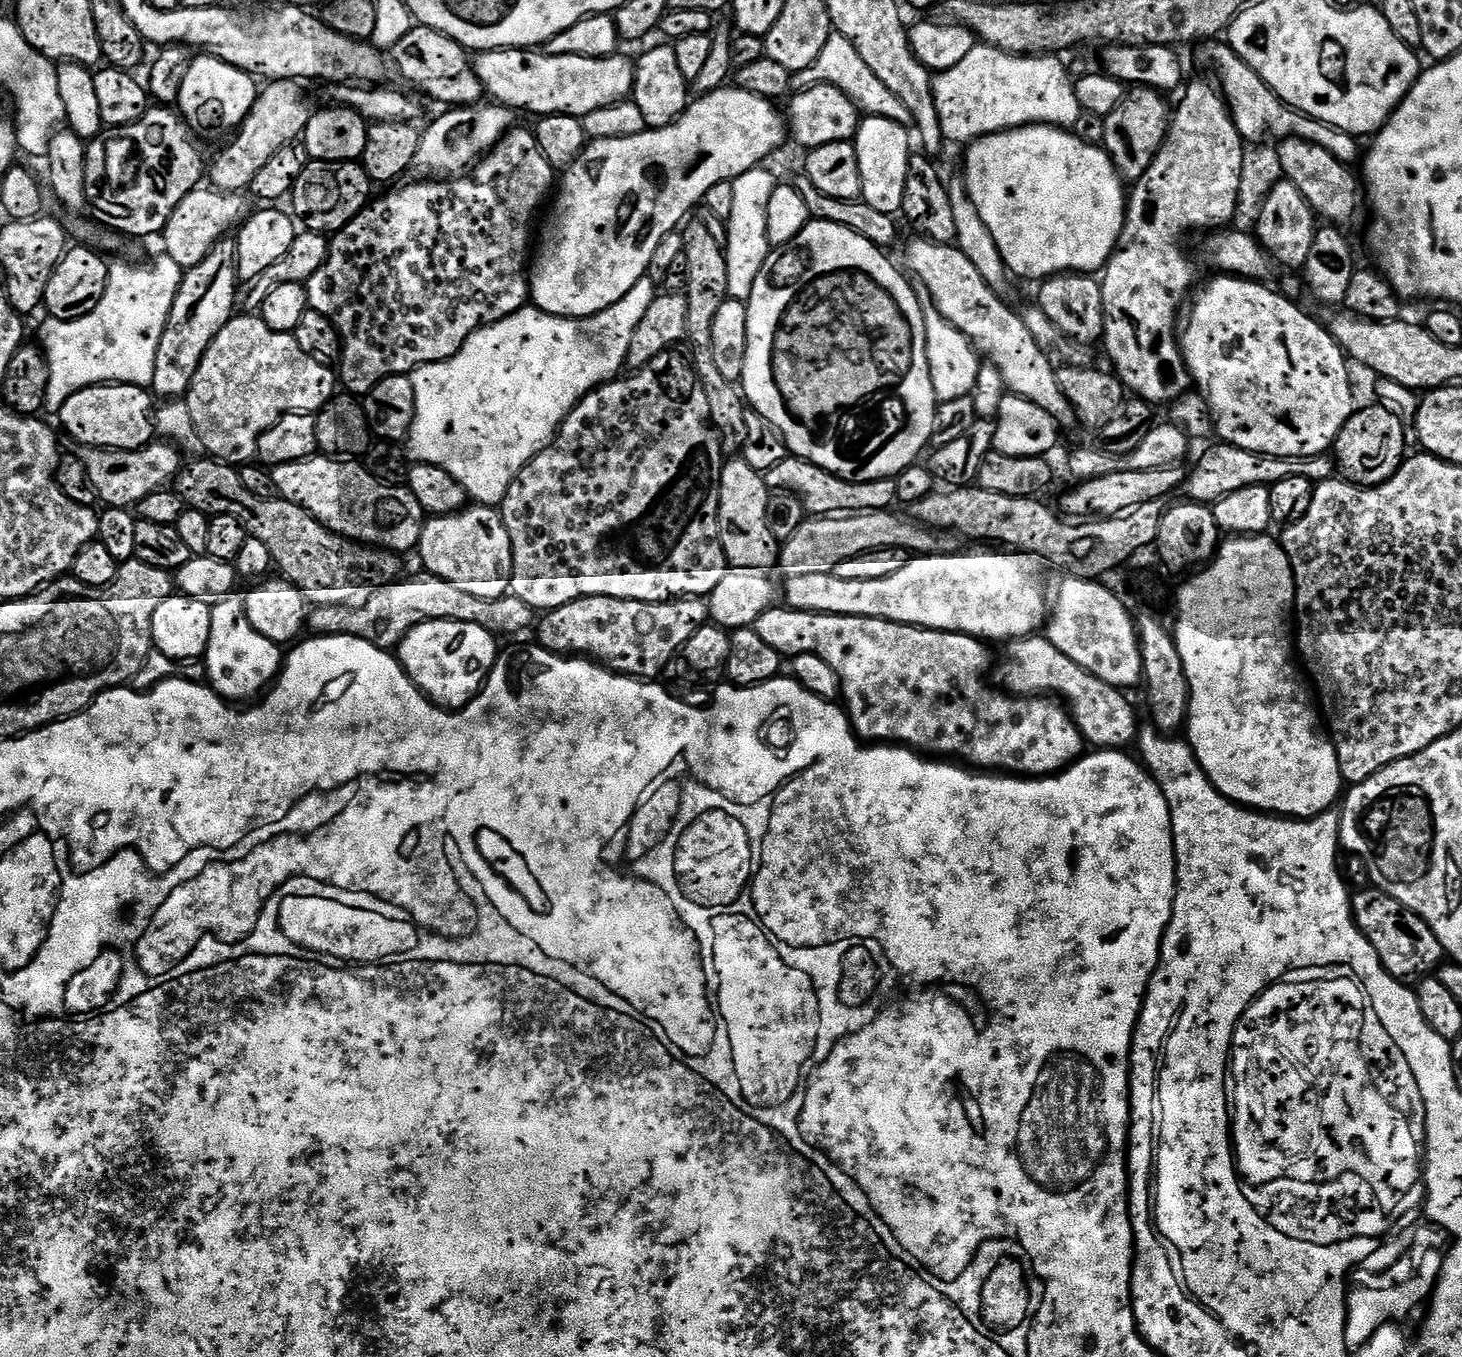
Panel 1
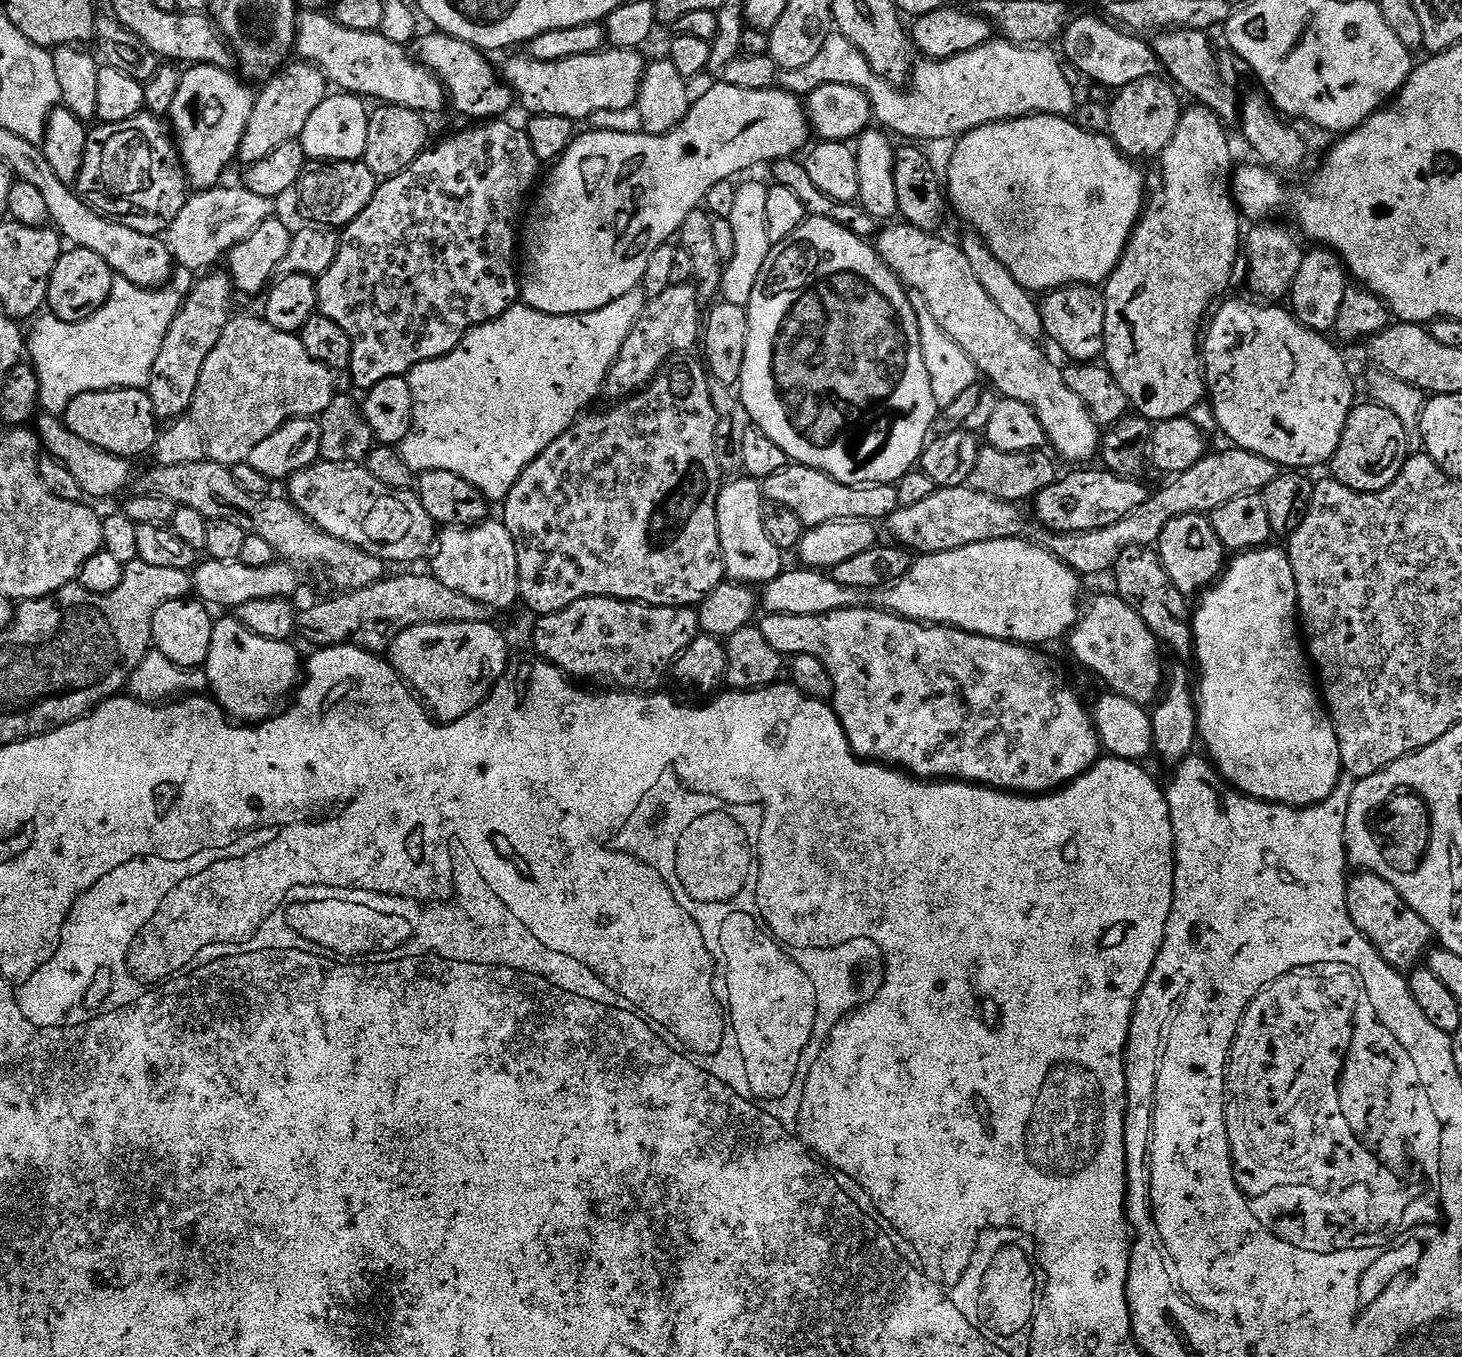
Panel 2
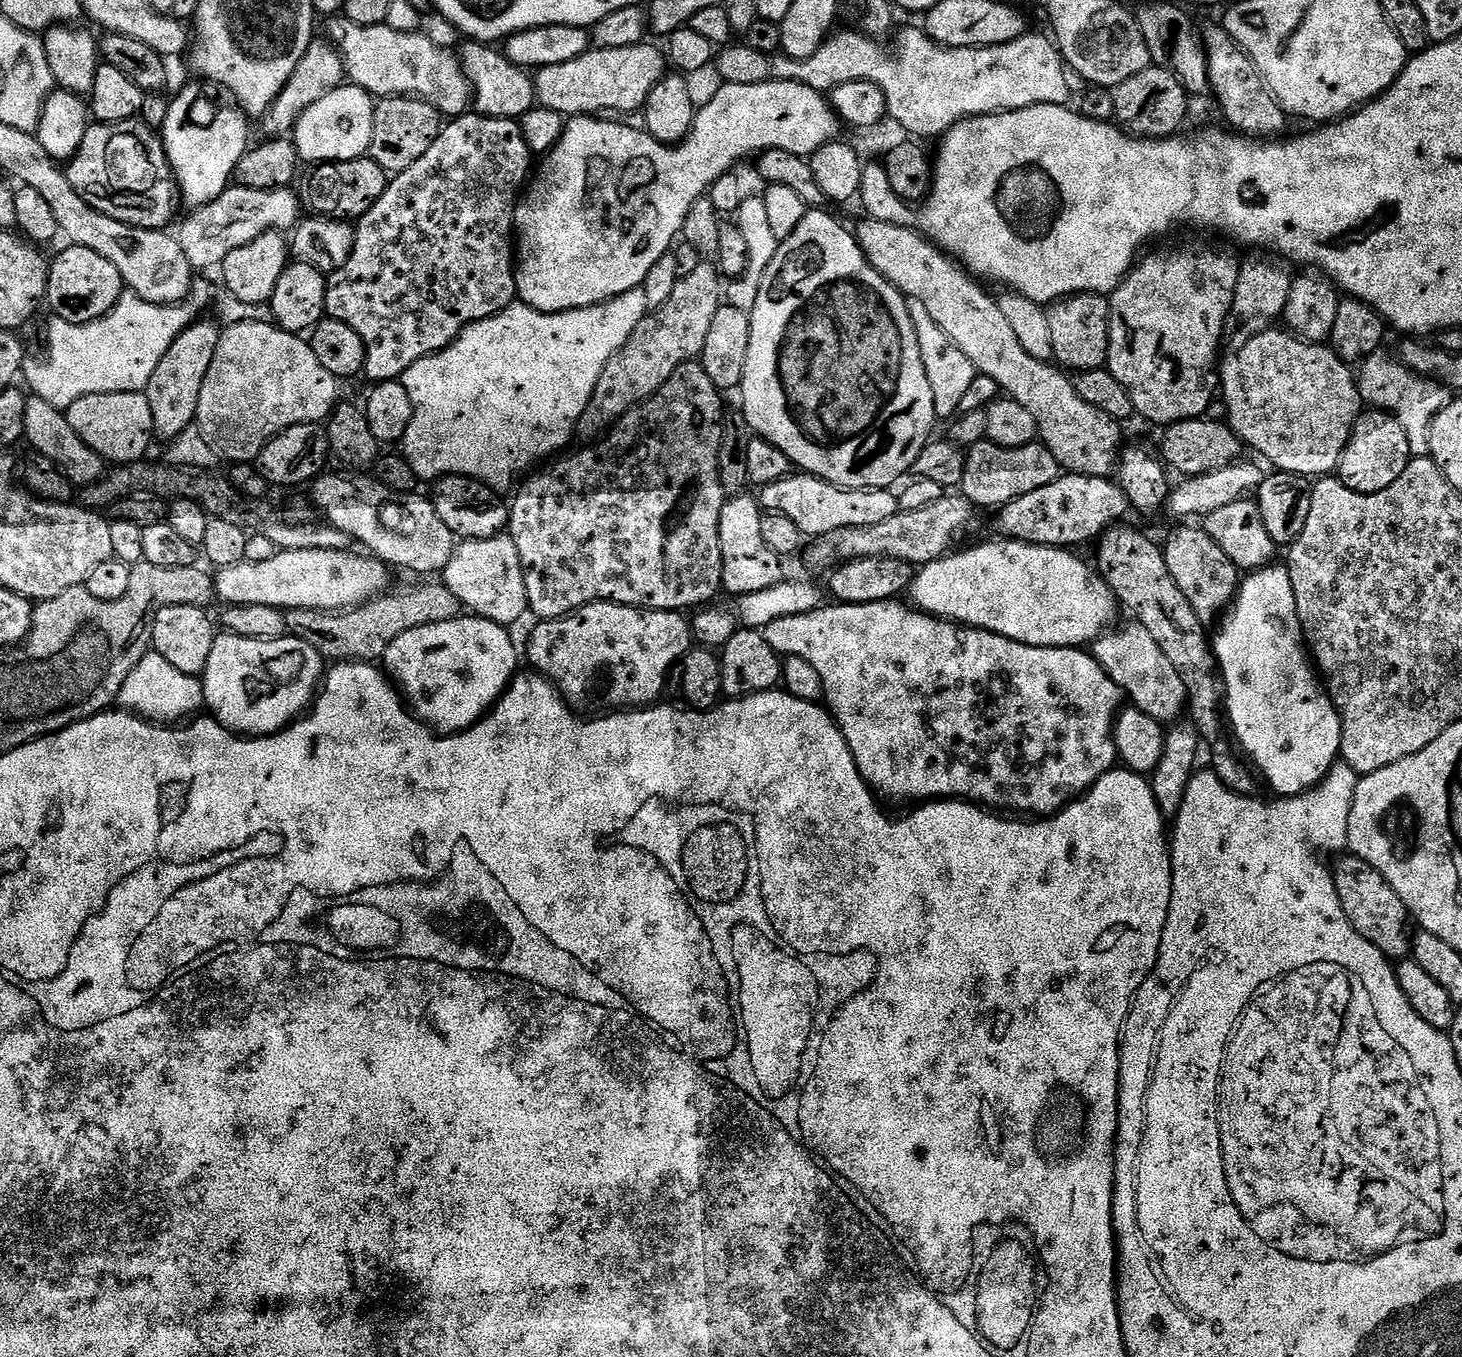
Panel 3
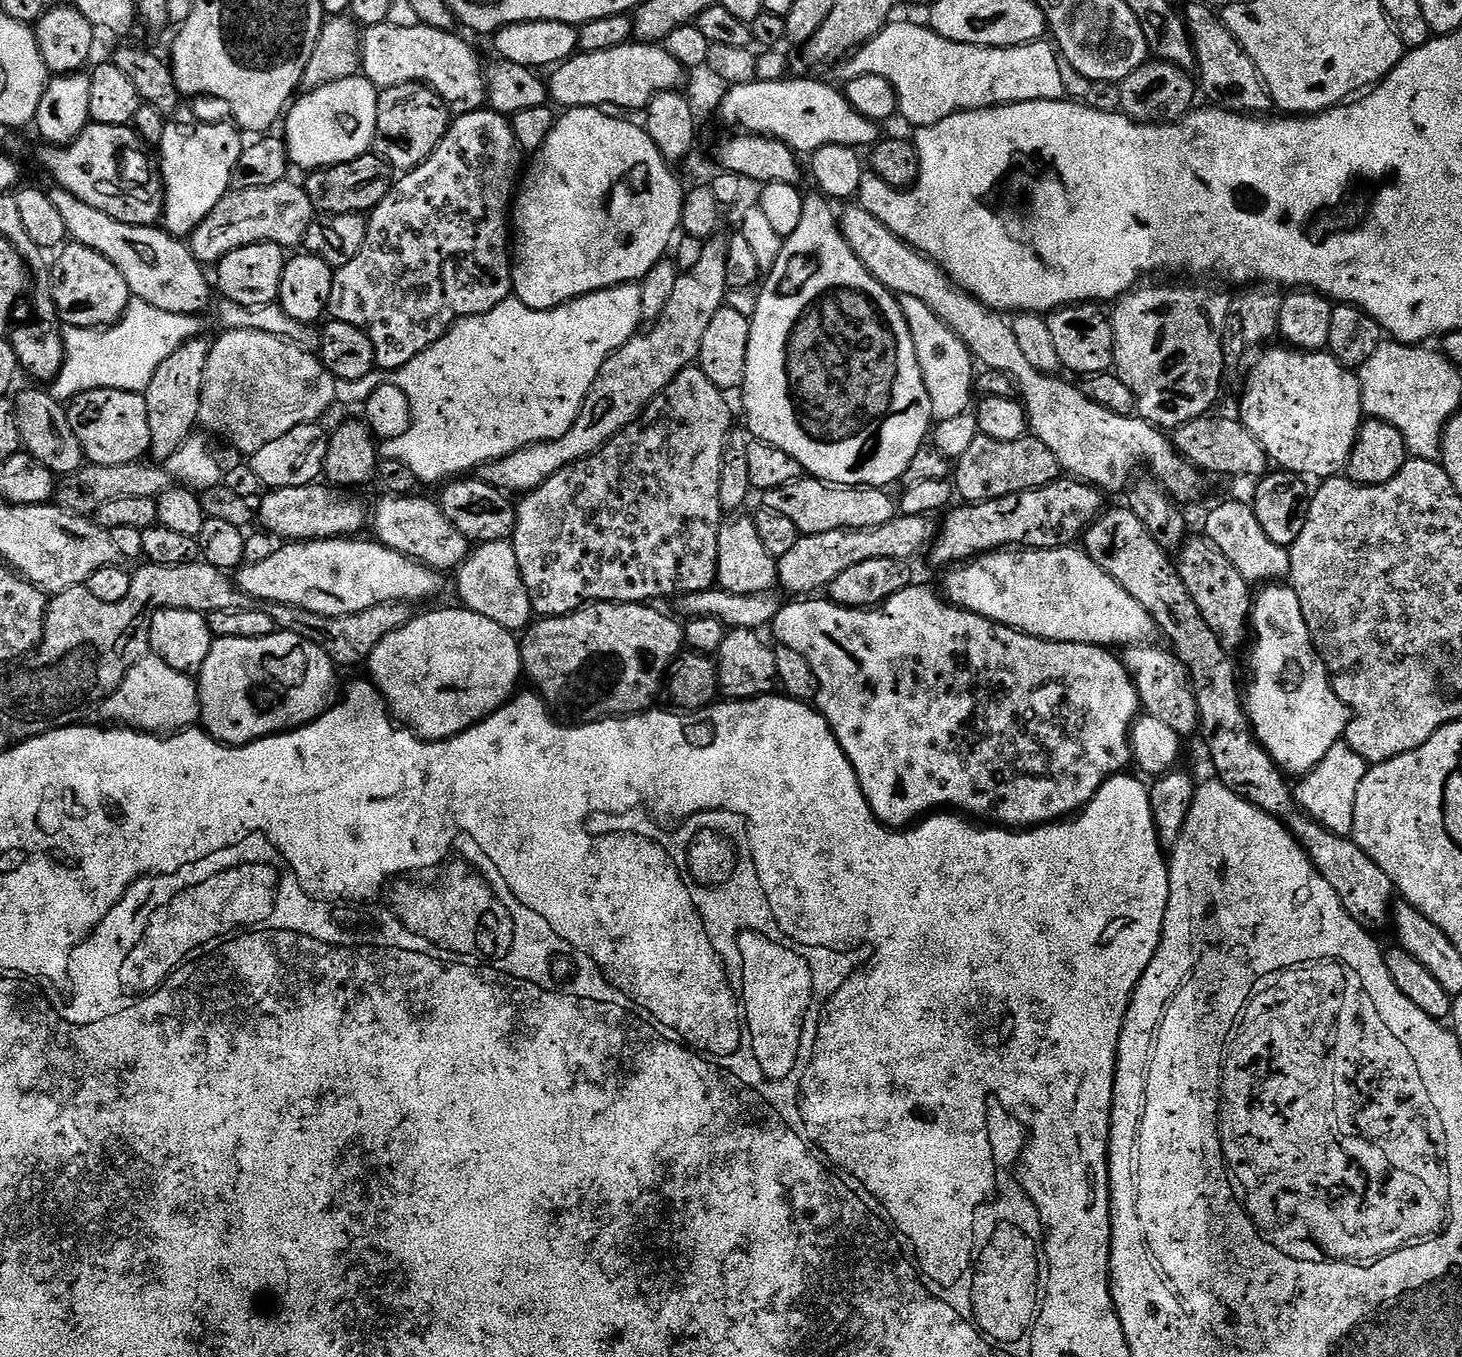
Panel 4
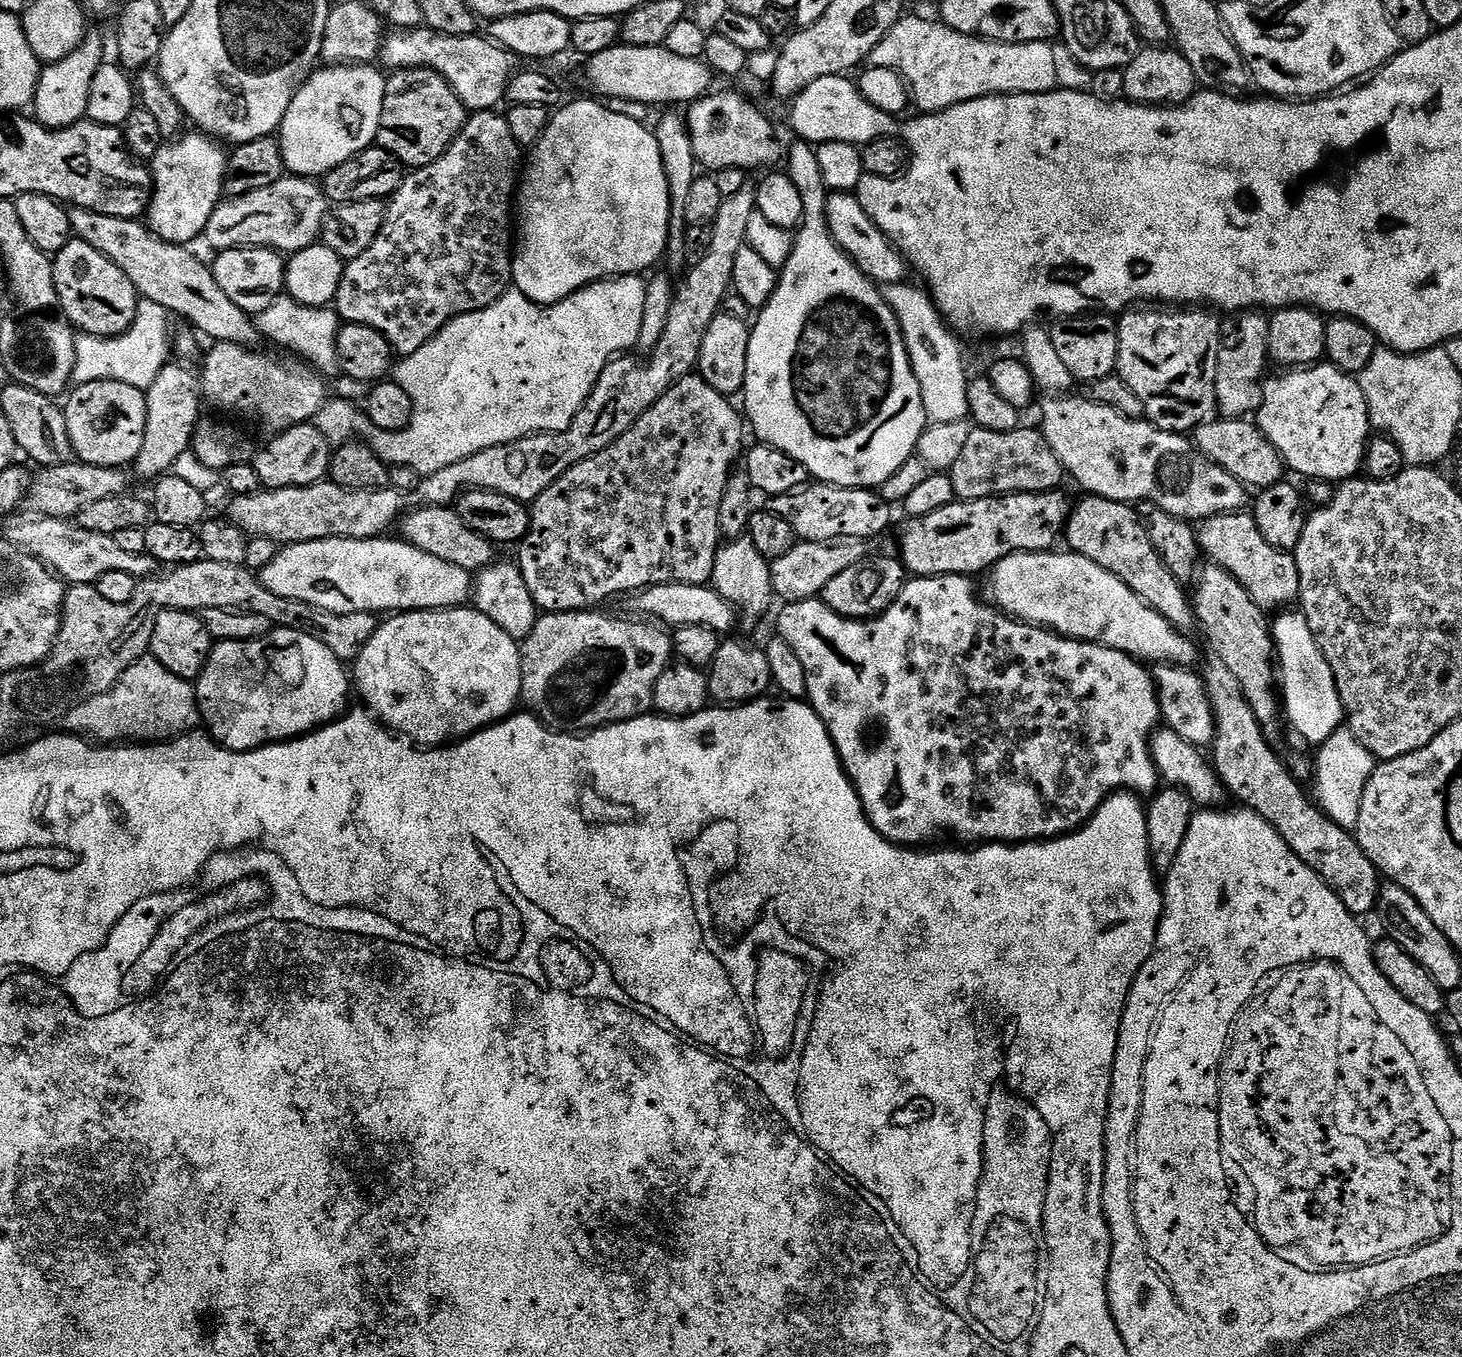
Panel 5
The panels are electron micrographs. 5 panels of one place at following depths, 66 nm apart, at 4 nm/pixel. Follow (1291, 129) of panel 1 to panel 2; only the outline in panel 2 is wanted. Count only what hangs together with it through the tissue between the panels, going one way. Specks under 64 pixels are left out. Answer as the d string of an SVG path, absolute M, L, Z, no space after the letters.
M1169 28L1157 32L1151 37L1152 51L1159 60L1159 67L1166 73L1167 79L1185 97L1193 96L1197 105L1208 108L1220 119L1221 124L1232 126L1239 121L1241 97L1231 88L1224 75L1221 57L1216 57L1212 44L1208 41L1208 32L1199 32L1193 28Z

